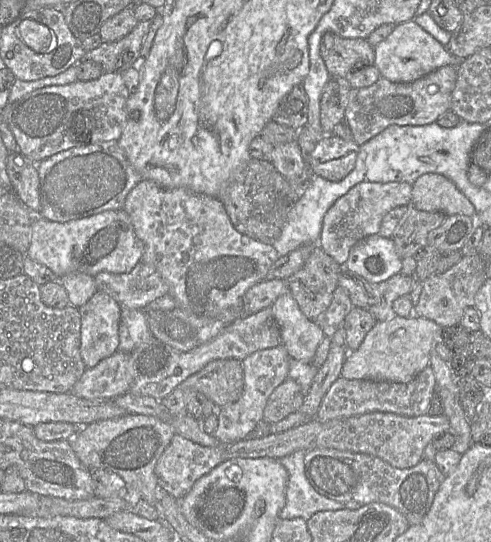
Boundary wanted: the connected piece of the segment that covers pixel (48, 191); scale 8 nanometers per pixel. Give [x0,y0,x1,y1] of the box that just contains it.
[37,141,142,222]

